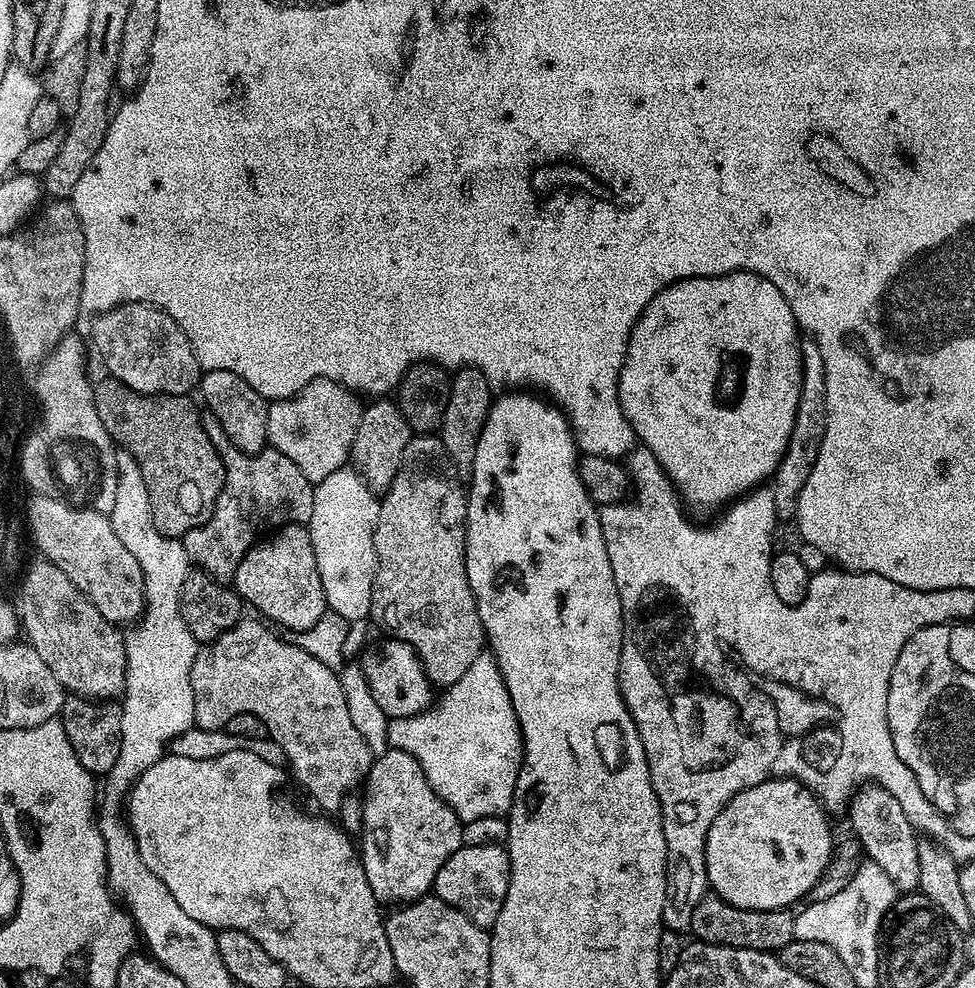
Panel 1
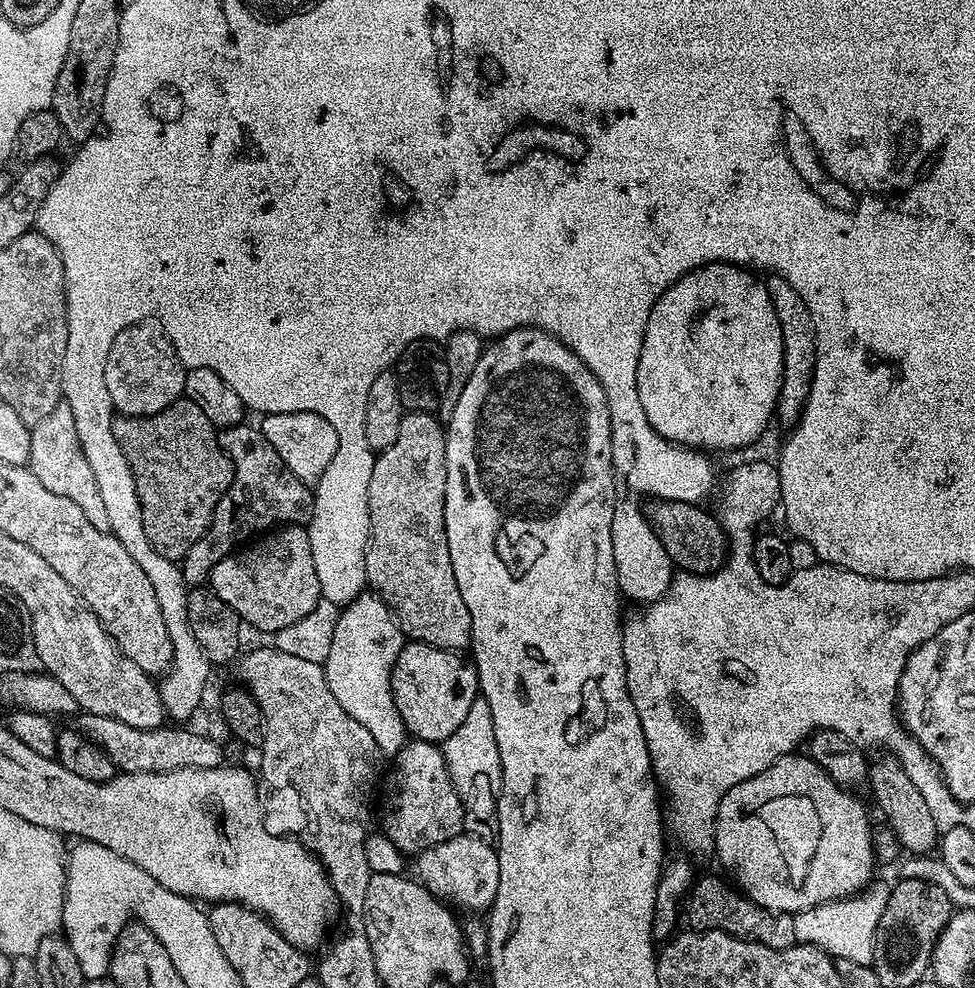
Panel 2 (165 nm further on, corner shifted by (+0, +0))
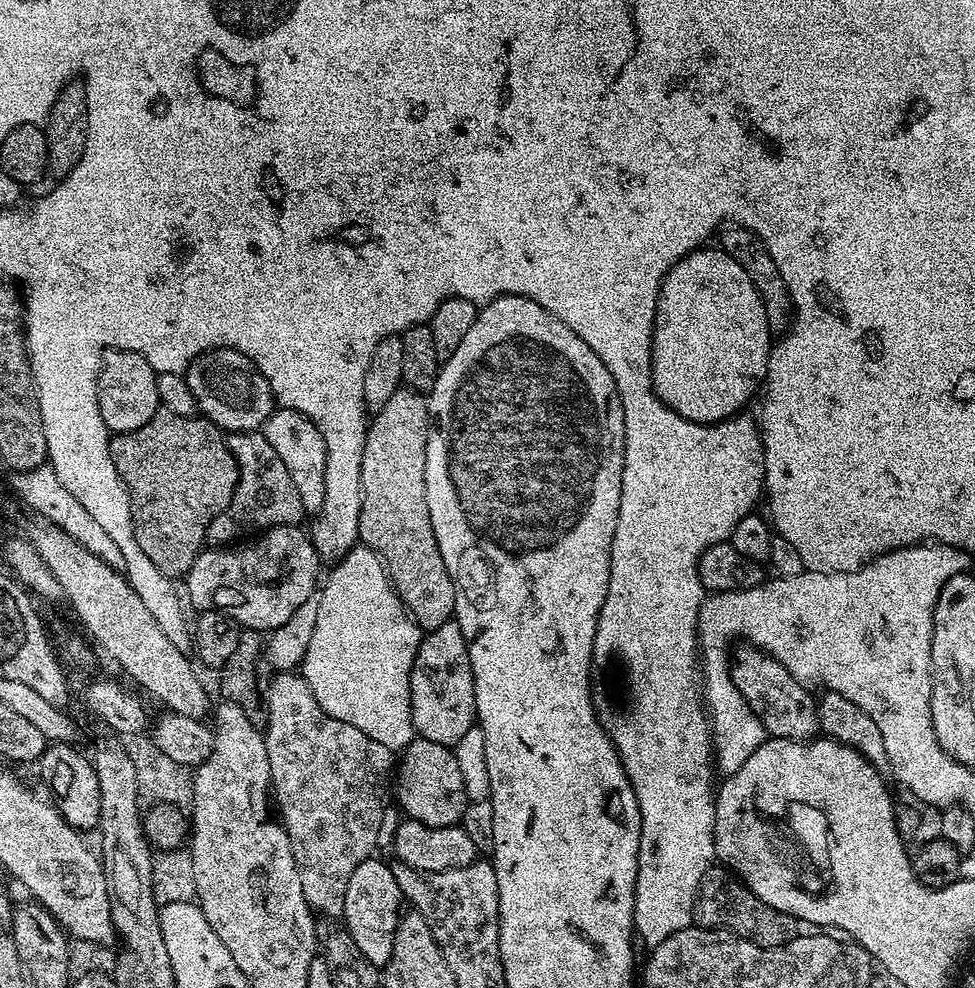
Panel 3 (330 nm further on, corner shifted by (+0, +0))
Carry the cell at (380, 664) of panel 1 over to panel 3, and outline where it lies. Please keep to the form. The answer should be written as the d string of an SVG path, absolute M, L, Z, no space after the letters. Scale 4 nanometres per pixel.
M455 619L423 633L410 674L410 702L412 726L422 740L454 746L477 723L470 654Z

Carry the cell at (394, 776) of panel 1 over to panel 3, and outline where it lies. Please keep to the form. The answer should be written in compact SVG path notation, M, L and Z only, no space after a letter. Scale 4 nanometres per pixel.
M414 738L399 753L398 767L394 772L394 800L404 807L403 815L431 828L450 828L464 819L464 807L470 803L464 785L462 770L458 770L458 758L447 744Z

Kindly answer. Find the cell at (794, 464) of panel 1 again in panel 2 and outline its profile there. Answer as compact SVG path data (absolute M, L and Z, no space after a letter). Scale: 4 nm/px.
M772 274L767 277L766 283L770 302L774 302L778 326L782 326L782 386L774 416L777 421L792 426L797 423L812 385L816 361L816 327L814 318L810 318L810 310L806 310L806 302L802 302L802 294L798 294L798 290L794 290L786 278Z

